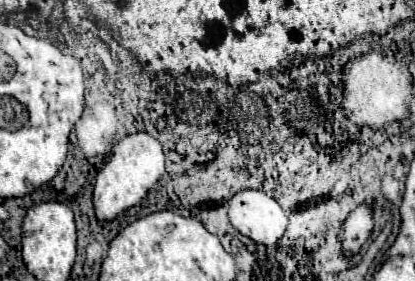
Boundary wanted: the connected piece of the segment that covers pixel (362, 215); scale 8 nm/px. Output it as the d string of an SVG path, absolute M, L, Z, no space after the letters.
M362 204L358 206L350 216L348 220L344 222L344 228L342 228L342 248L344 248L344 254L346 256L352 256L360 250L360 246L366 242L368 234L372 232L372 210L370 206Z

